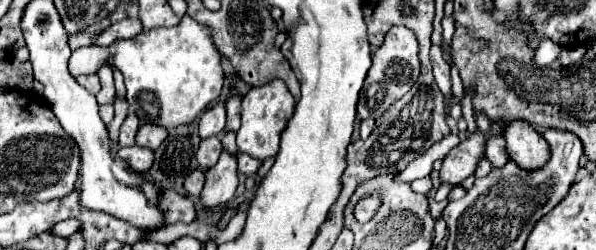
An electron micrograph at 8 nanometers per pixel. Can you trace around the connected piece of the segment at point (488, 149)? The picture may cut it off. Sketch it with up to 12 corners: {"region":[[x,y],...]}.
{"region":[[489,134],[485,156],[493,166],[509,160],[503,136]]}

